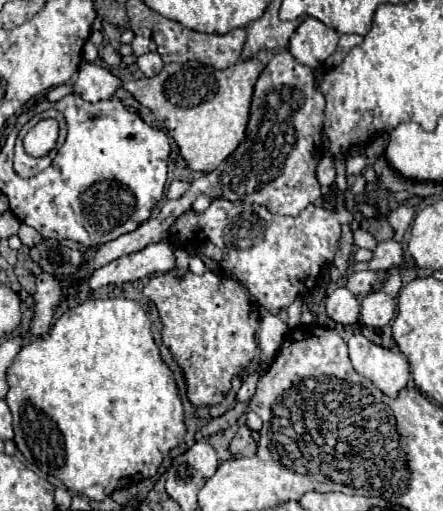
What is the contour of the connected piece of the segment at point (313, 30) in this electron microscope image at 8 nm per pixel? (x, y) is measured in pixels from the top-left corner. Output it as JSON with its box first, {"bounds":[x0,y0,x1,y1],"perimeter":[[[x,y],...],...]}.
{"bounds":[289,18,339,68],"perimeter":[[[307,18],[291,36],[289,52],[301,64],[309,68],[319,68],[339,44],[339,34],[335,28],[325,26],[317,18]]]}

